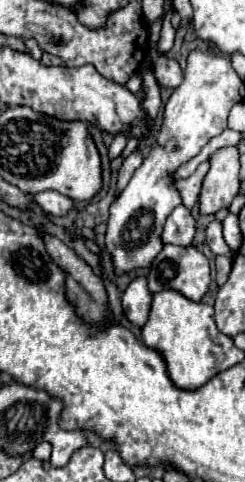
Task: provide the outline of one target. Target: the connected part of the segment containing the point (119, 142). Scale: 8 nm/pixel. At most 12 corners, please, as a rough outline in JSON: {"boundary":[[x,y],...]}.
{"boundary":[[116,134],[110,144],[110,158],[120,156],[128,134]]}

